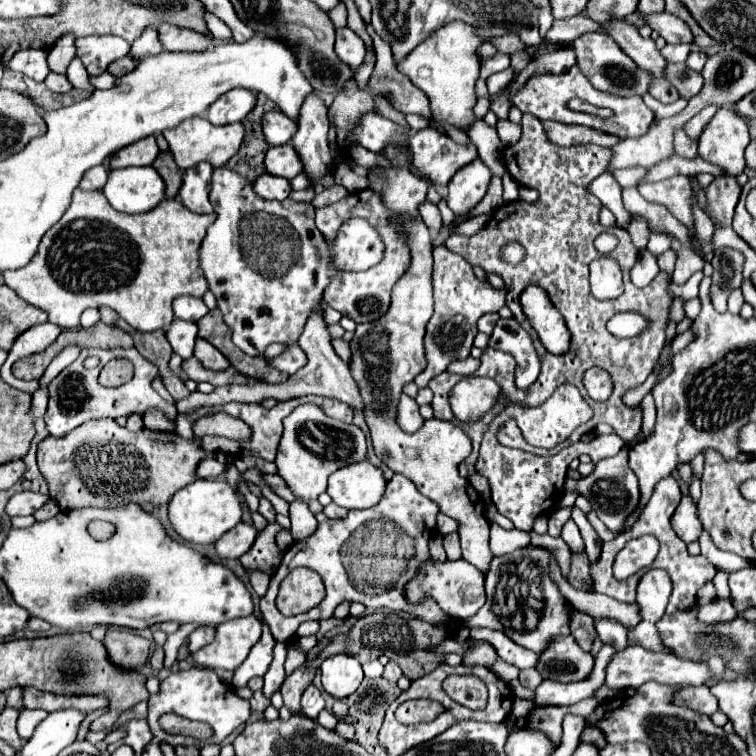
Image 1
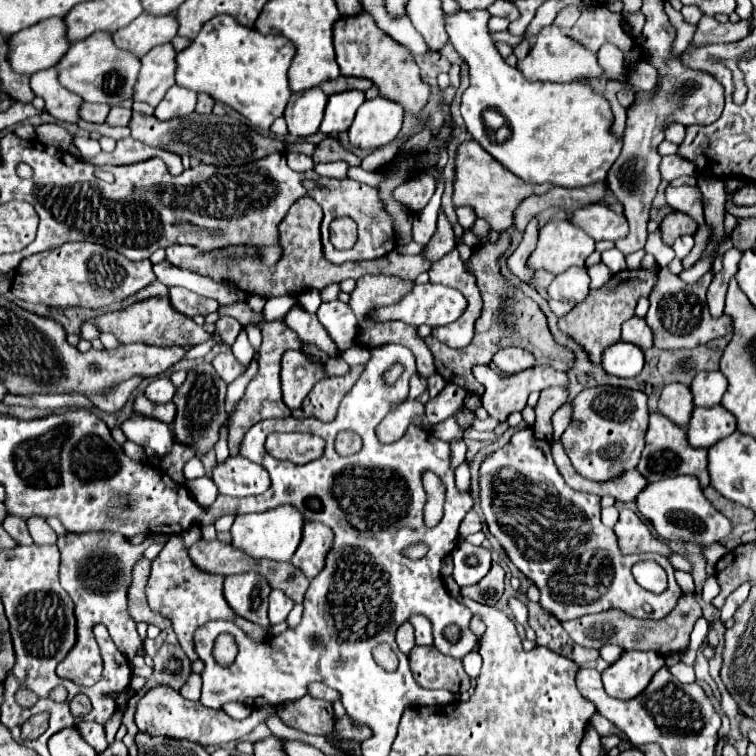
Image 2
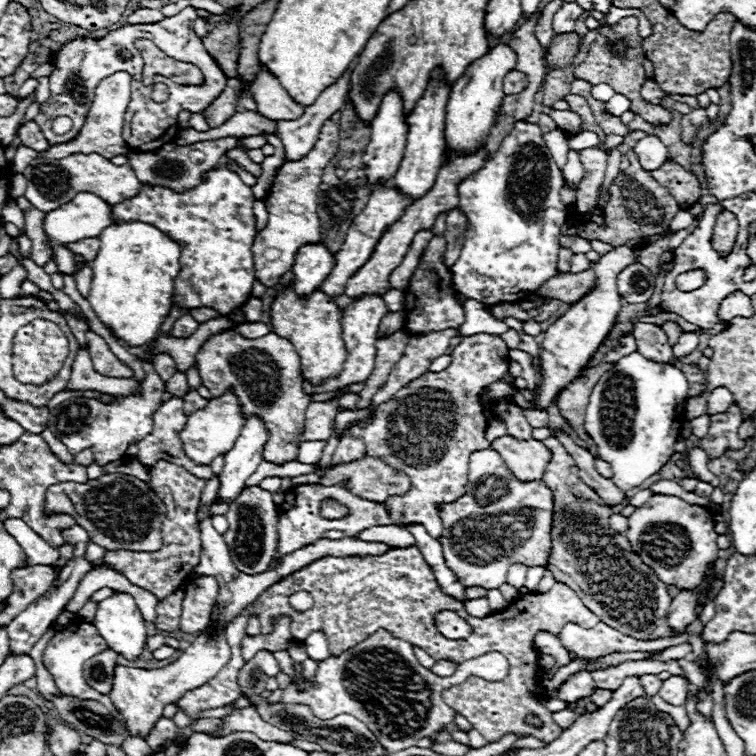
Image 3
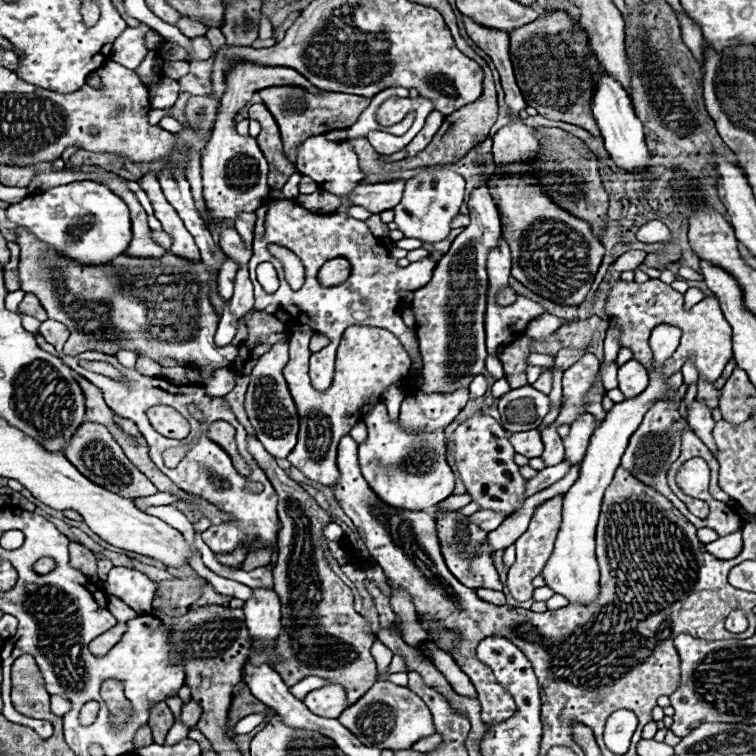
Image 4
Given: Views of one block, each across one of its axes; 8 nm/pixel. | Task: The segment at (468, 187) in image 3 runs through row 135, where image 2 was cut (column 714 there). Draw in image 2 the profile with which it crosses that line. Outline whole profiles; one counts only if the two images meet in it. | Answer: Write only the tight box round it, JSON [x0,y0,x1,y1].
[636,476,732,544]

